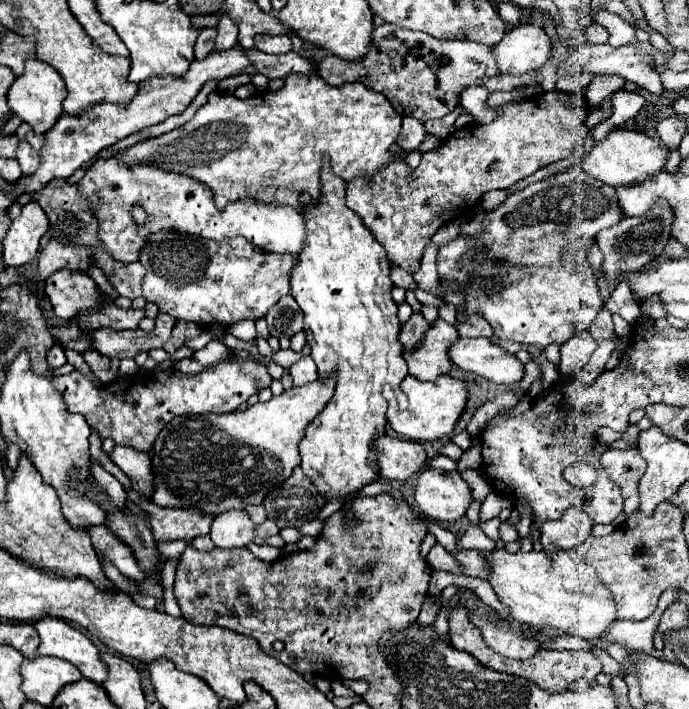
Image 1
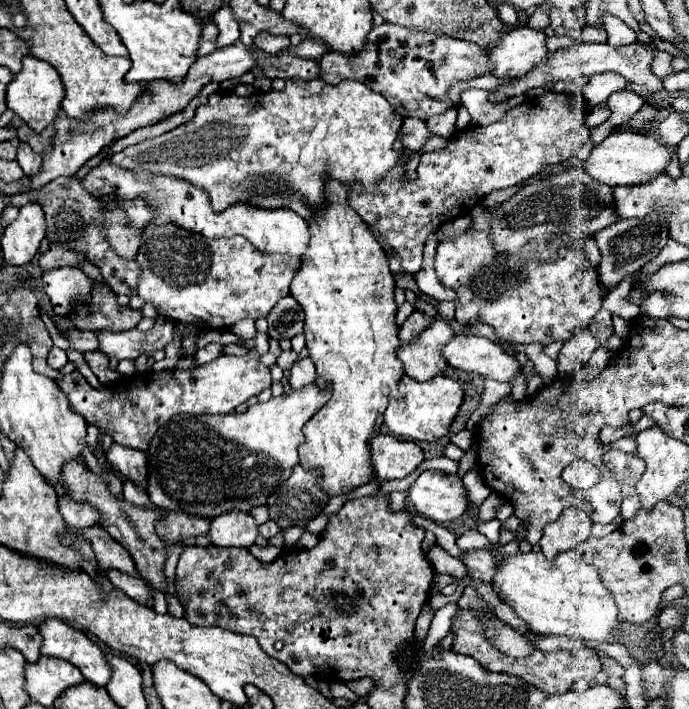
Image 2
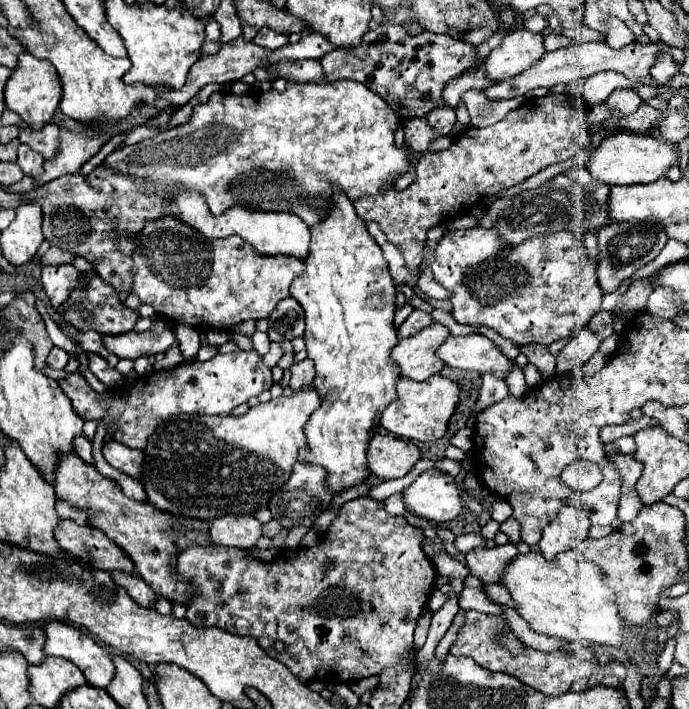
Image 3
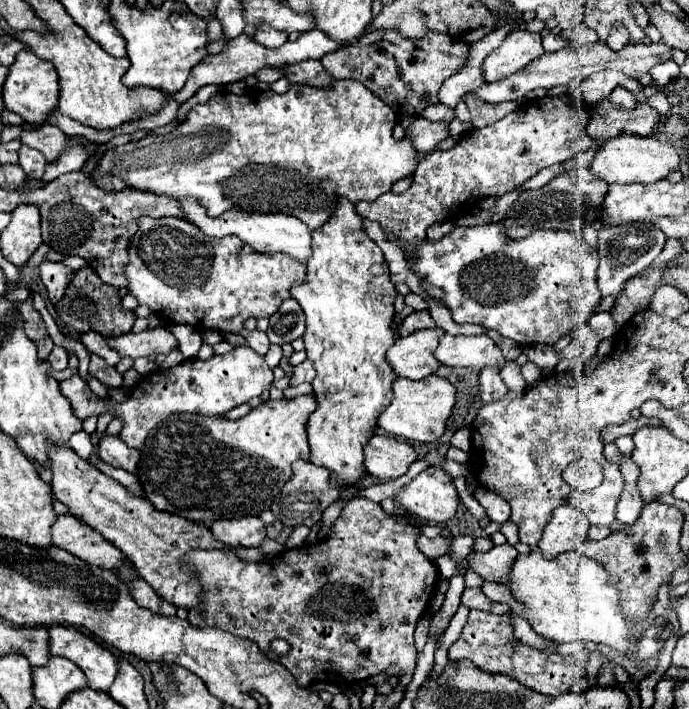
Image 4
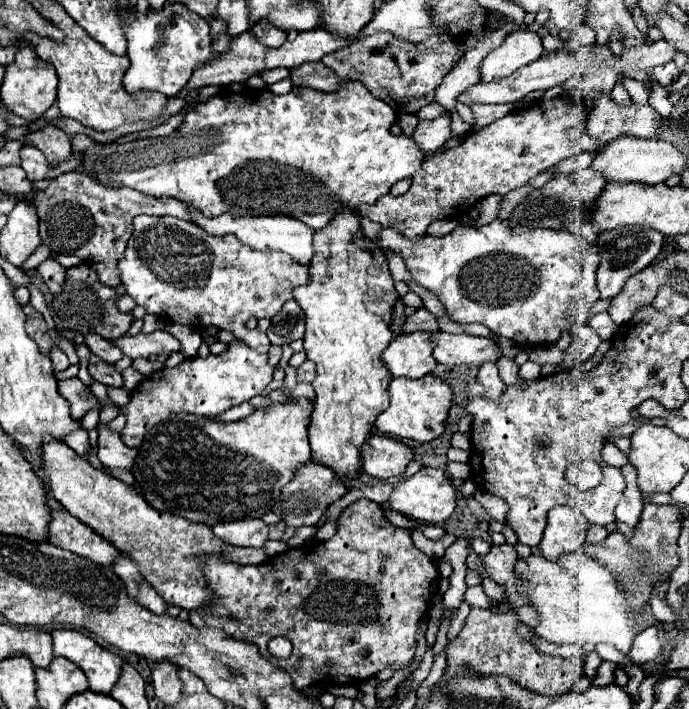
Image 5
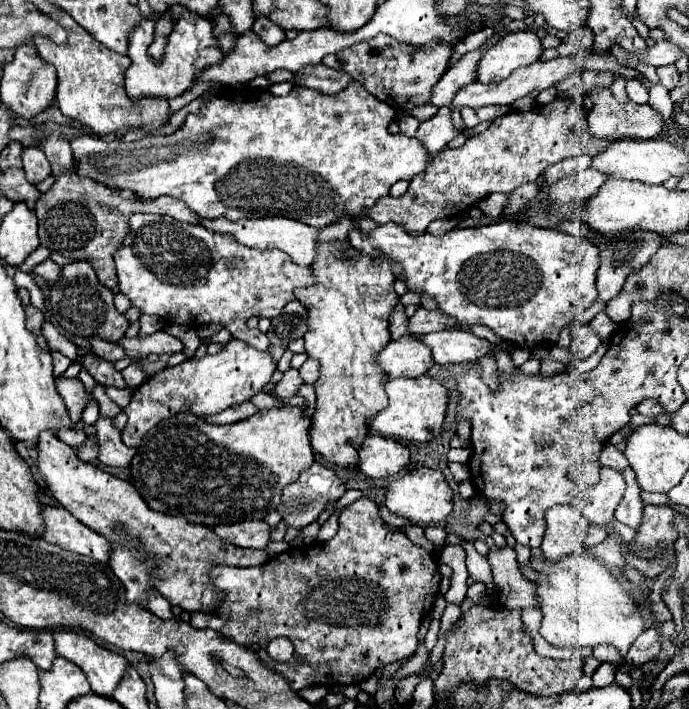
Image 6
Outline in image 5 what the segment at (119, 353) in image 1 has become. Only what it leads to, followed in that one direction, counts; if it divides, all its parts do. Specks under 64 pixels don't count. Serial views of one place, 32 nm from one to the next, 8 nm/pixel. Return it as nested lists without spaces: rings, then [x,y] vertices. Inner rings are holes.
[[[154,330],[150,334],[140,332],[136,336],[124,334],[118,340],[114,340],[112,344],[118,346],[122,350],[122,354],[130,356],[132,360],[140,358],[140,356],[144,356],[144,358],[160,356],[160,354],[168,356],[170,352],[180,350],[180,342],[166,330]]]

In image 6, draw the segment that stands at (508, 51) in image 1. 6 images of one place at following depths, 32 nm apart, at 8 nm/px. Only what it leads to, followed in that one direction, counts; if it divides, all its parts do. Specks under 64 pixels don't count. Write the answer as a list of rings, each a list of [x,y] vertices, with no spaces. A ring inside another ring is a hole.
[[[510,32],[496,46],[488,48],[482,56],[478,64],[478,82],[500,82],[508,78],[516,68],[536,62],[542,52],[542,42],[534,32]]]

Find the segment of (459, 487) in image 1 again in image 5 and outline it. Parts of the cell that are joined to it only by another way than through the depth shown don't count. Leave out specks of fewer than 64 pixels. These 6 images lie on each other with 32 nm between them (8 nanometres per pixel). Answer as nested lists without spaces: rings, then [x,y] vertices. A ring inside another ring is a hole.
[[[422,468],[416,476],[412,476],[406,482],[396,486],[396,490],[390,496],[390,506],[394,512],[400,512],[412,520],[438,524],[438,522],[446,522],[452,516],[452,512],[456,508],[456,490],[454,490],[450,478],[442,470]]]

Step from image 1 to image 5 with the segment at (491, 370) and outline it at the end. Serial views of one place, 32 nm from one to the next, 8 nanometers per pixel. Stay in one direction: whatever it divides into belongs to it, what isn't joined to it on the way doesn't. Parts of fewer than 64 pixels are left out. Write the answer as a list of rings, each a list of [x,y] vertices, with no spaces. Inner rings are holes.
[[[438,332],[434,336],[436,348],[434,358],[448,366],[474,366],[480,368],[484,362],[498,362],[500,348],[492,338],[470,336],[470,334],[448,334]]]

